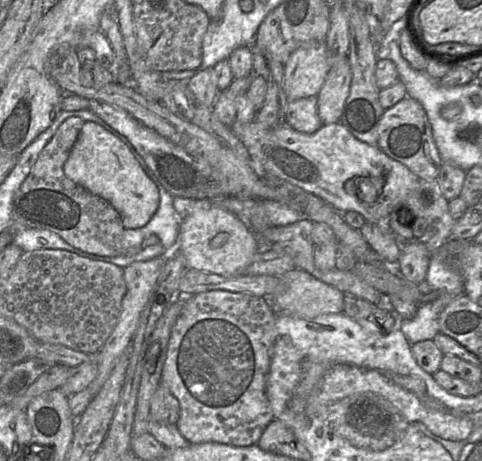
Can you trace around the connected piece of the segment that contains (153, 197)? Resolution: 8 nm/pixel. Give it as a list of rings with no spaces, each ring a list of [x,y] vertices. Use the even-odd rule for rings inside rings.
[[[84,121],[64,164],[64,173],[75,183],[108,201],[120,214],[124,228],[143,227],[158,208],[159,191],[145,174],[129,147],[96,122]]]

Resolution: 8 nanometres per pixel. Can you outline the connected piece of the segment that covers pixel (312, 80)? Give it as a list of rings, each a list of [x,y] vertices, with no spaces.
[[[326,39],[297,48],[284,65],[283,88],[288,102],[317,96],[329,70]]]

